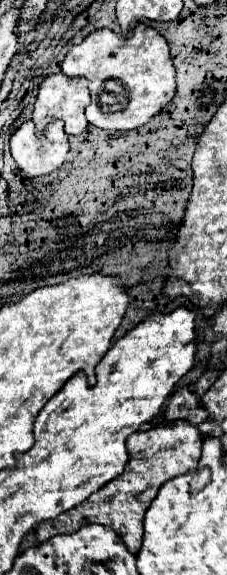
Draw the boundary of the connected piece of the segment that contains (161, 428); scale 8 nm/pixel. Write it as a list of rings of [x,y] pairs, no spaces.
[[[175,420],[167,424],[159,424],[151,430],[145,432],[135,432],[127,440],[129,446],[129,464],[117,480],[111,480],[105,484],[105,488],[97,490],[85,504],[79,504],[73,508],[73,512],[63,512],[61,516],[41,522],[37,526],[37,540],[45,542],[55,534],[73,534],[77,528],[89,524],[89,522],[99,522],[103,526],[111,526],[125,542],[129,552],[137,554],[141,548],[143,540],[143,514],[157,496],[157,490],[161,484],[173,476],[179,476],[183,472],[195,470],[197,462],[201,458],[201,434],[195,424],[187,420]]]

